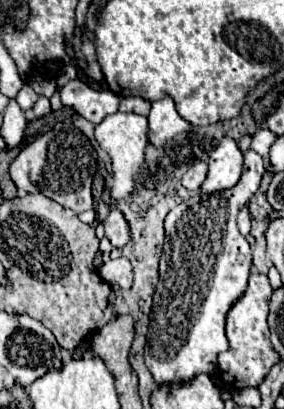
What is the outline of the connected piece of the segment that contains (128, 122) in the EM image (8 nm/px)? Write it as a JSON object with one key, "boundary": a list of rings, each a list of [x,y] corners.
{"boundary":[[[115,112],[95,126],[95,140],[109,154],[111,166],[113,166],[113,184],[109,192],[113,202],[129,200],[129,196],[135,192],[135,176],[145,164],[145,148],[149,144],[147,132],[149,132],[149,126],[145,116],[123,114],[123,112]]]}

